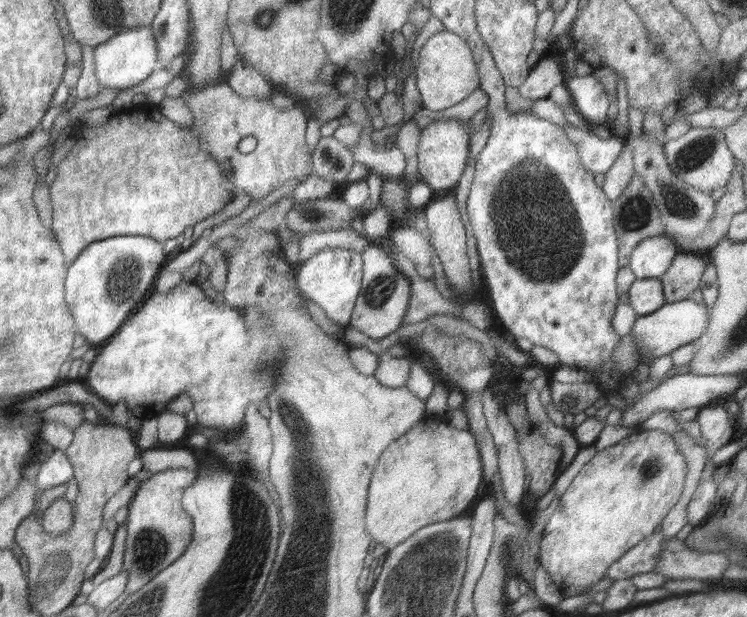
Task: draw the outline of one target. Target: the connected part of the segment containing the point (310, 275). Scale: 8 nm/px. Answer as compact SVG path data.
M335 248L320 251L312 260L305 261L298 273L298 284L304 296L322 307L327 316L343 331L352 325L355 310L365 282L365 258L363 252Z

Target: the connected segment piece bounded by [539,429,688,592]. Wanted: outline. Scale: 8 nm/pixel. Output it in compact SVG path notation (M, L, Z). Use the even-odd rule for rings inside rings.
M644 430L630 433L614 446L597 452L573 477L570 486L560 497L550 522L545 526L540 546L540 564L554 584L563 592L570 586L588 588L600 582L606 570L628 549L636 546L650 534L656 533L670 509L678 503L688 474L687 465L672 435L660 430Z

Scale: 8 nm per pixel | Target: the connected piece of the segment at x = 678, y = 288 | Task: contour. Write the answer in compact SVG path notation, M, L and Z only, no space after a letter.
M680 251L668 271L659 278L663 284L665 302L690 299L696 288L700 288L705 265L699 253Z

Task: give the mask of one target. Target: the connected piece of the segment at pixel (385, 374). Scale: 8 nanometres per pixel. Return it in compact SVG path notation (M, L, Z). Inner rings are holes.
M385 351L379 356L378 368L374 376L383 386L390 389L401 388L407 386L410 366L412 366L412 358L396 358Z

